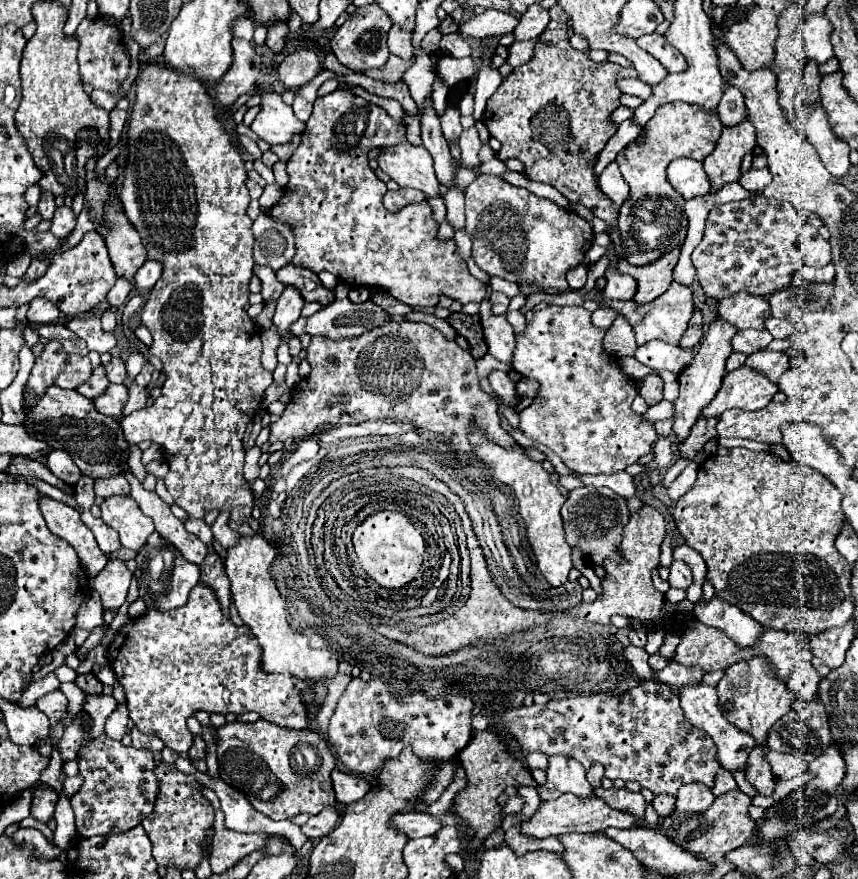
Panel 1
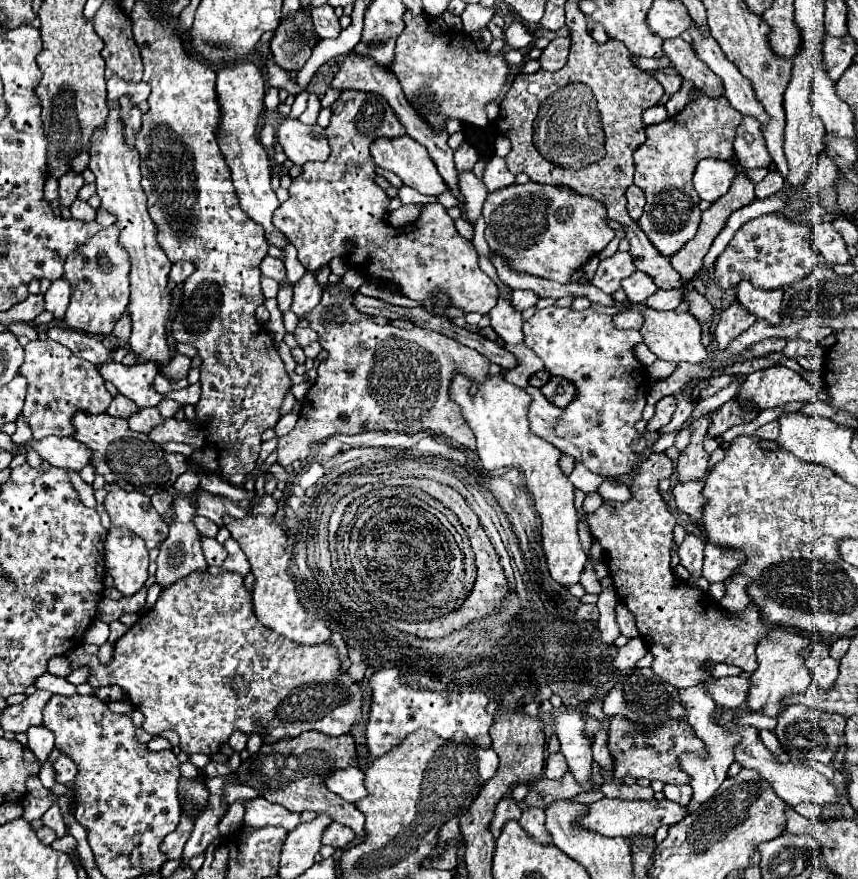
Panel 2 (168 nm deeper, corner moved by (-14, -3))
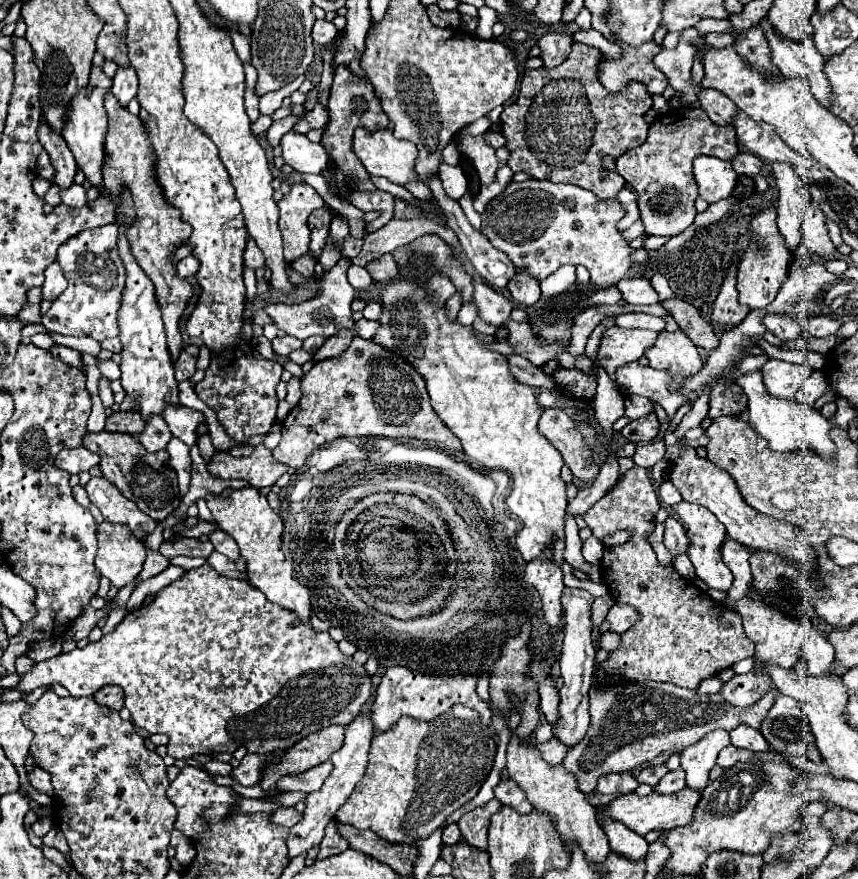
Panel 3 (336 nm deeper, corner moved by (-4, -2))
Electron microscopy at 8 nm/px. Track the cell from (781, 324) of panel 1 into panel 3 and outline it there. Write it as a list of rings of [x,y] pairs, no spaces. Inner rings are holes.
[[[817,316],[817,318],[813,318],[813,322],[811,322],[809,334],[811,334],[811,336],[817,336],[817,338],[825,338],[825,336],[835,334],[839,326],[841,326],[841,322],[833,320],[833,318],[827,318],[827,316]]]

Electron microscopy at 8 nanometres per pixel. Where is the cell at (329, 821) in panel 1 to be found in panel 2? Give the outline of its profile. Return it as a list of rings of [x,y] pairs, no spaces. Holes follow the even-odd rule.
[[[333,823],[327,833],[323,833],[323,845],[331,845],[335,849],[345,849],[355,839],[355,833],[349,827],[343,827],[341,823]]]

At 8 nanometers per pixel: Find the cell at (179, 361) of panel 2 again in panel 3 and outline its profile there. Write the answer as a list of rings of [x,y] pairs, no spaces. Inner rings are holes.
[[[181,350],[181,354],[179,354],[179,358],[177,358],[177,362],[175,362],[175,378],[179,380],[179,382],[183,382],[183,380],[189,380],[193,374],[195,374],[195,362],[197,362],[197,358],[195,356],[189,356],[185,350]]]

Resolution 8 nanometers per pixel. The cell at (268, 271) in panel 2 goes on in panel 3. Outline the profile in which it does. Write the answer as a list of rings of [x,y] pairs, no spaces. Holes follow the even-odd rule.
[[[249,238],[247,242],[247,248],[245,248],[245,266],[251,268],[251,270],[257,270],[257,268],[263,268],[265,266],[265,258],[261,254],[261,250],[257,248],[257,244],[253,242],[253,238]]]

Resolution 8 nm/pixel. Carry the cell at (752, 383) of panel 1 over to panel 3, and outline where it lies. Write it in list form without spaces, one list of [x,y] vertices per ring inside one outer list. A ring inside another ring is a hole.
[[[767,360],[767,364],[761,368],[765,388],[775,398],[795,398],[797,390],[803,386],[805,378],[813,370],[803,364],[791,364],[783,360]]]

